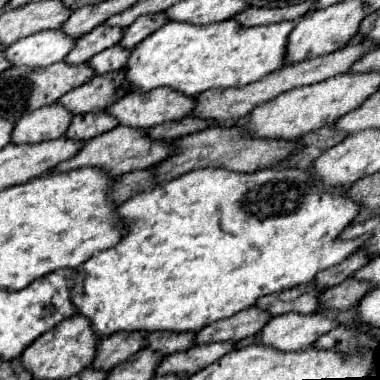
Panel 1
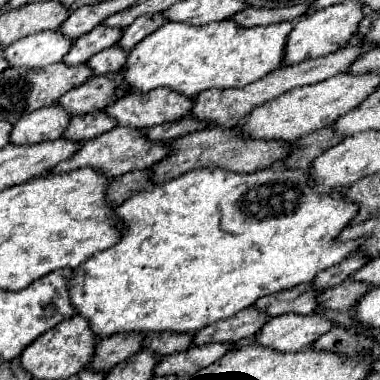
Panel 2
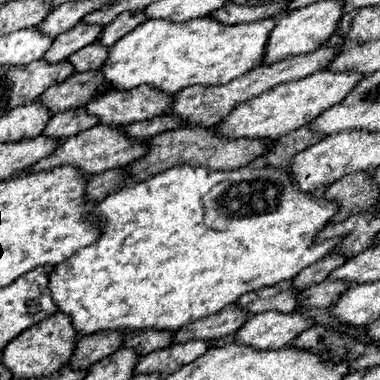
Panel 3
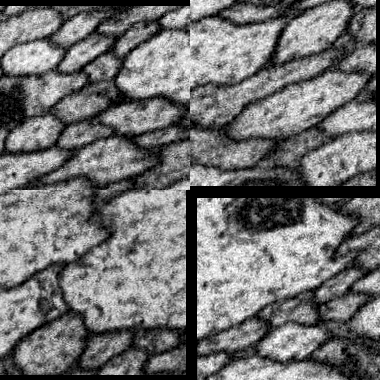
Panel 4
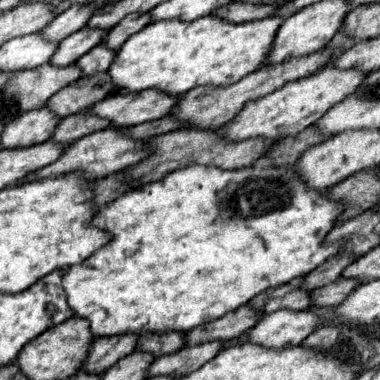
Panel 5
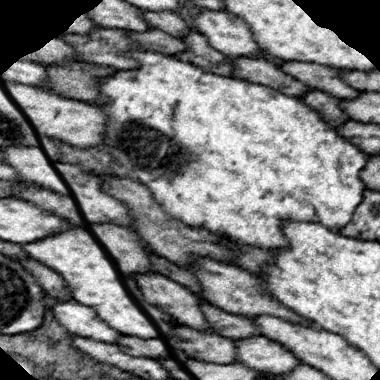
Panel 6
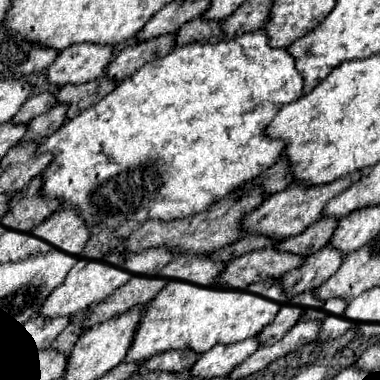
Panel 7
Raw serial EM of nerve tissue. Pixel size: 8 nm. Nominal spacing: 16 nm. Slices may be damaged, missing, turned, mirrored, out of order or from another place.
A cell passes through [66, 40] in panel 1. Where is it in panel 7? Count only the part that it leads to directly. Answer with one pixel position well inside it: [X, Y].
[372, 306]

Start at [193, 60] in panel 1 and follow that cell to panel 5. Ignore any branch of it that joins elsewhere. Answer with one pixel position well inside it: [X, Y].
[173, 57]

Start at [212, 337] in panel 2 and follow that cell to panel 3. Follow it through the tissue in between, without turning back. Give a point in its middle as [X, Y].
[217, 326]

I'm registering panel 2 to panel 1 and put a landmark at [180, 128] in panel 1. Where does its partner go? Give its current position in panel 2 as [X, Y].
[180, 128]

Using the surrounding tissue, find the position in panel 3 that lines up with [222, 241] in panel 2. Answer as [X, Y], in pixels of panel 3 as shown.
[205, 238]

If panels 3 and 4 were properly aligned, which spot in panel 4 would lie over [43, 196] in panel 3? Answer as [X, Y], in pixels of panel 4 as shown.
[55, 194]

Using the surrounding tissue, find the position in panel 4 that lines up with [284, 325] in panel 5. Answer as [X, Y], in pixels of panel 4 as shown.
[289, 339]

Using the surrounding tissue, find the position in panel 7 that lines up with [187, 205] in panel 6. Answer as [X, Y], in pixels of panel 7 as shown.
[190, 199]

